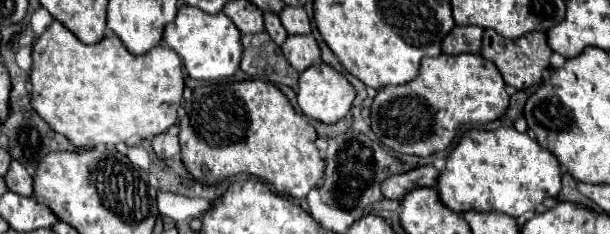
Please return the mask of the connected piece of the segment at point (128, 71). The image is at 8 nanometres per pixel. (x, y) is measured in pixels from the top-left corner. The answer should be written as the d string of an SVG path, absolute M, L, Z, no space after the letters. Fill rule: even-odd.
M52 21L52 25L34 41L32 45L32 69L30 69L32 93L30 101L34 111L56 131L62 133L72 145L82 149L92 149L94 145L116 145L120 141L138 139L164 133L176 123L176 111L182 99L184 79L182 63L176 51L164 45L156 45L146 55L132 55L120 43L112 31L104 35L100 43L84 45L76 35L72 35L62 23Z

